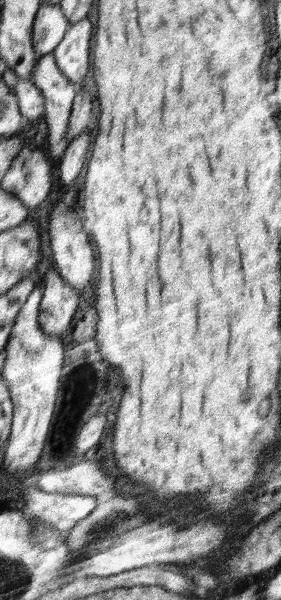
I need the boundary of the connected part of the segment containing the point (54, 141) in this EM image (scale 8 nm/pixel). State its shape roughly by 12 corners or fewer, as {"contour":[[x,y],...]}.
{"contour":[[37,59],[32,83],[45,97],[48,155],[61,161],[78,84]]}

